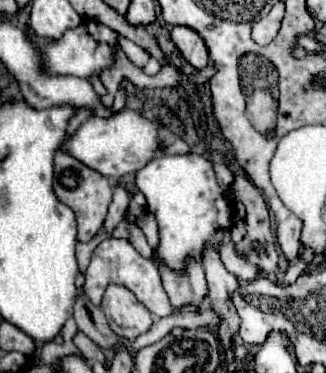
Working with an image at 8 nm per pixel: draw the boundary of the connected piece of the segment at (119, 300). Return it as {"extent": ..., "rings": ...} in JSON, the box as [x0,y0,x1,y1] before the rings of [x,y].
{"extent":[102,286,152,340],"rings":[[[108,286],[102,298],[102,310],[108,318],[110,328],[124,340],[134,340],[136,336],[152,328],[152,314],[126,290],[124,286]]]}

